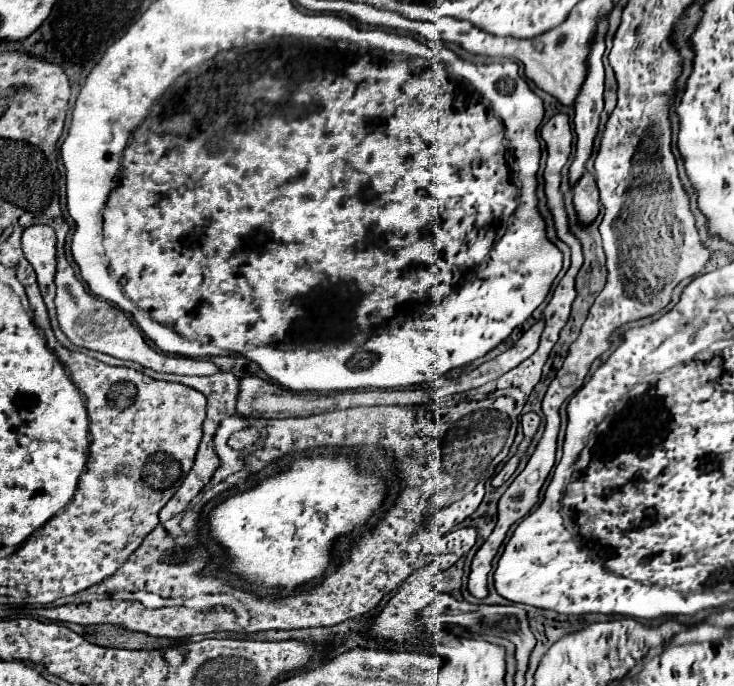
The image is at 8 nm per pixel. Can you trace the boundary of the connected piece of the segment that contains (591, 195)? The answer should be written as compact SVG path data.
M585 174L579 180L579 186L575 186L573 206L577 212L577 222L583 226L593 224L595 218L599 216L599 190L591 174Z

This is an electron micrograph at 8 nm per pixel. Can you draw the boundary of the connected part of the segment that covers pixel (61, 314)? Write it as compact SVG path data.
M56 267L55 284L57 284L55 306L57 306L59 326L65 332L65 336L73 344L77 344L79 348L89 348L89 350L105 352L105 354L121 358L121 360L131 360L131 362L141 364L143 368L153 368L157 372L187 374L187 376L207 376L207 374L219 372L219 368L209 360L193 360L193 358L183 358L183 356L171 356L171 354L155 352L153 348L149 348L143 334L131 324L131 320L125 316L123 310L115 308L107 300L101 300L93 294L83 294L85 286L77 280L73 268Z

